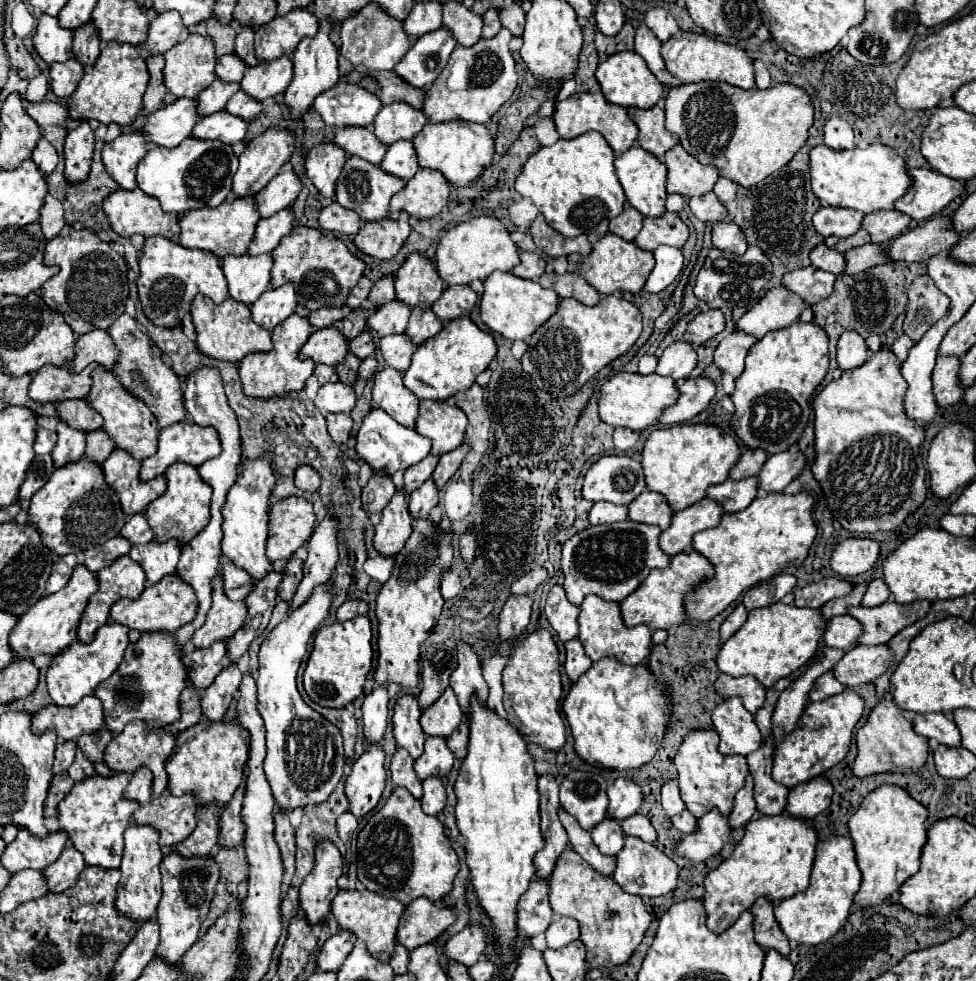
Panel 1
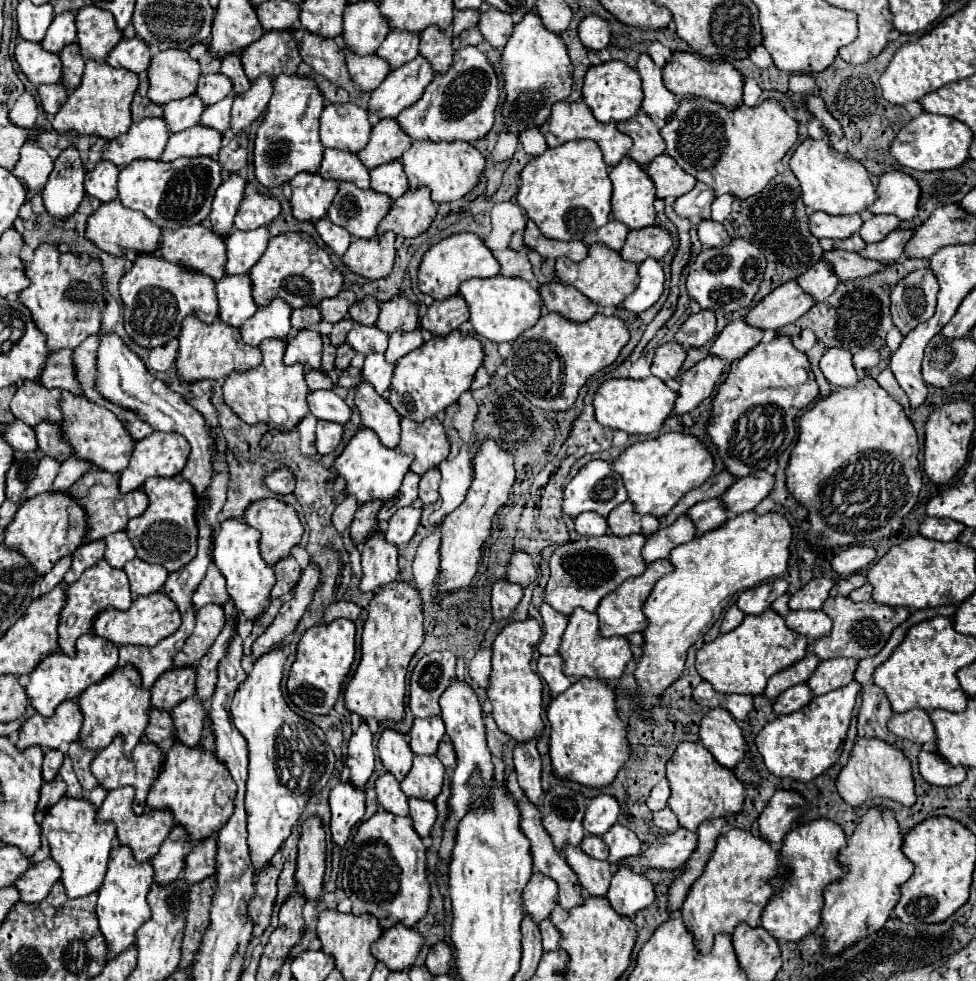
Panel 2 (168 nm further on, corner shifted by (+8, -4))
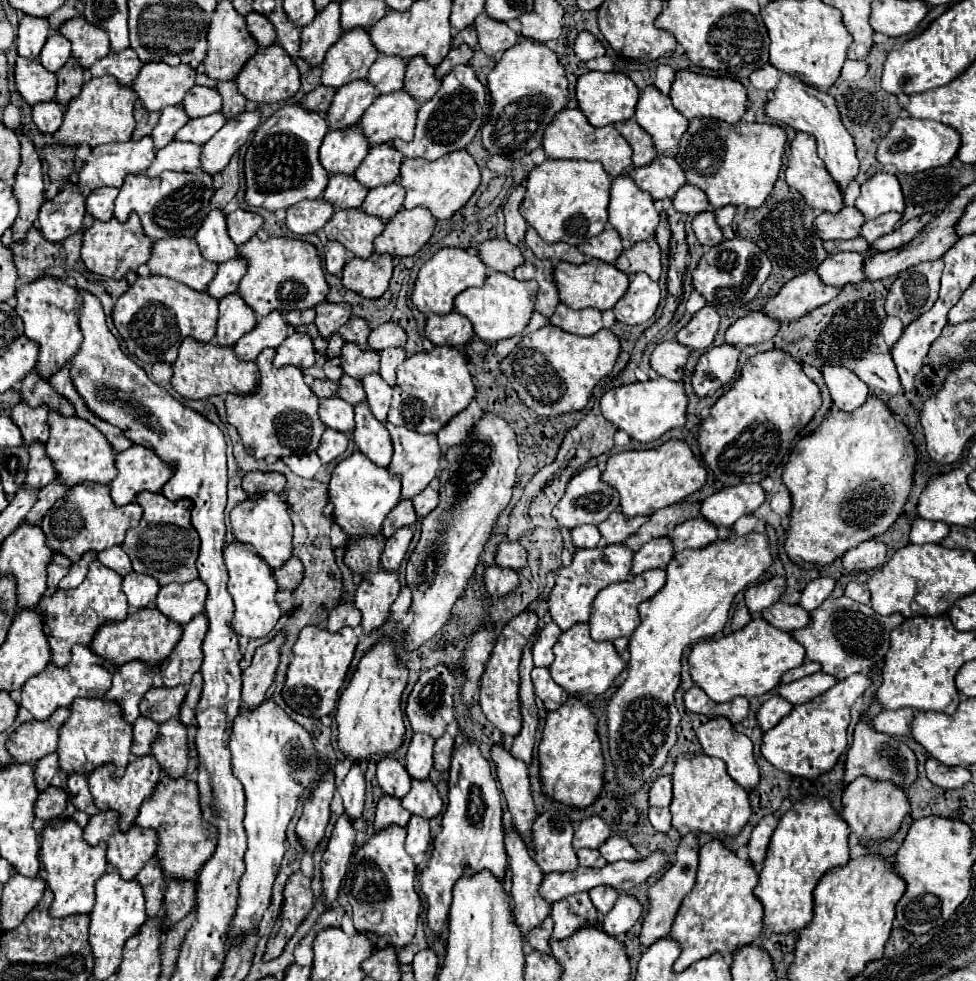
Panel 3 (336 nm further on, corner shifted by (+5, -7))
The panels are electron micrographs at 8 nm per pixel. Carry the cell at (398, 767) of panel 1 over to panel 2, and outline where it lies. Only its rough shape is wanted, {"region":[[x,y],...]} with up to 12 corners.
{"region":[[381,774],[375,782],[377,802],[395,816],[407,816],[407,796],[399,782]]}

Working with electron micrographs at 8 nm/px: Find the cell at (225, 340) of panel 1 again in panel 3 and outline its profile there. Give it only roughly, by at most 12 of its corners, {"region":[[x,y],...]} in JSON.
{"region":[[184,339],[172,387],[190,399],[248,393],[258,367]]}

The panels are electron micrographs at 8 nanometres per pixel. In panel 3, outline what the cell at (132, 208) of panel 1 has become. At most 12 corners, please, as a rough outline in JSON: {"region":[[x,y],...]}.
{"region":[[140,217],[98,219],[84,231],[82,259],[122,279],[152,257]]}

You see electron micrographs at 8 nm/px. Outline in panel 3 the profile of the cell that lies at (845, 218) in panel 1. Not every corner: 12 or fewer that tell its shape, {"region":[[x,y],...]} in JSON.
{"region":[[856,207],[814,219],[820,239],[854,239],[864,215]]}

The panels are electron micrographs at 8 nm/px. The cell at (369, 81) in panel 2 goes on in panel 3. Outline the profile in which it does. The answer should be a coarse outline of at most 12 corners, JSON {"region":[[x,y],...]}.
{"region":[[358,79],[336,91],[330,129],[358,123],[376,87]]}

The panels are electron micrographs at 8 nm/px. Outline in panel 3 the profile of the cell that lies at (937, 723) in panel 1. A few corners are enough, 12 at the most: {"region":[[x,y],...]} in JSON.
{"region":[[912,709],[880,711],[874,729],[886,735],[910,737]]}

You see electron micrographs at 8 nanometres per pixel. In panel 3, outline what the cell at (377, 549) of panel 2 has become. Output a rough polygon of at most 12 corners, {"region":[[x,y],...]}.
{"region":[[380,569],[356,587],[354,605],[370,633],[388,617],[400,591],[394,571]]}

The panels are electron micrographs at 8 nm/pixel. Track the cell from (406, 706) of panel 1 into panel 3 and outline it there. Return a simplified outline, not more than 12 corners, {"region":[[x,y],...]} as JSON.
{"region":[[398,759],[378,761],[384,793],[404,797],[410,775]]}

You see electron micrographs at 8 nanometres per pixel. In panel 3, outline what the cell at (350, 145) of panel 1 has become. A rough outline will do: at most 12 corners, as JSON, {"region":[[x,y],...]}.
{"region":[[330,175],[322,197],[334,209],[360,207],[368,189],[354,175]]}

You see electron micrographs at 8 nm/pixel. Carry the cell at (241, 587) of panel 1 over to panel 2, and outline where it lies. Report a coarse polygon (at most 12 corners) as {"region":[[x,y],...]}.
{"region":[[211,564],[191,596],[193,608],[223,604],[225,578]]}

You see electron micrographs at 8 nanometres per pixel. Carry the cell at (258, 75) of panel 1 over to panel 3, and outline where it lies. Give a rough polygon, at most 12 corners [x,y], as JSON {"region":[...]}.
{"region":[[260,111],[230,119],[202,151],[202,169],[222,171],[260,125]]}

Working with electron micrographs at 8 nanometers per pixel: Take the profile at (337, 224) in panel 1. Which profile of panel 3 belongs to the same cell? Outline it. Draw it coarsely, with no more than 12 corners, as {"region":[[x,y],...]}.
{"region":[[326,241],[326,271],[340,273],[348,251],[340,243]]}

